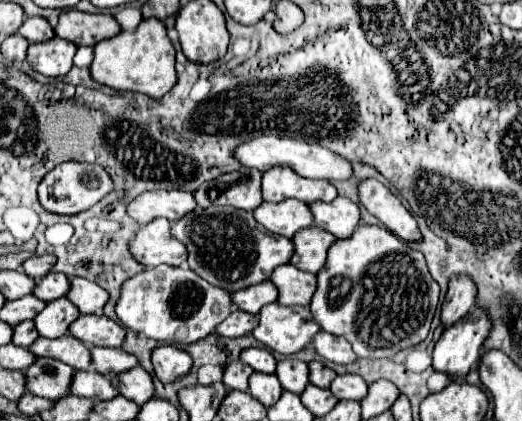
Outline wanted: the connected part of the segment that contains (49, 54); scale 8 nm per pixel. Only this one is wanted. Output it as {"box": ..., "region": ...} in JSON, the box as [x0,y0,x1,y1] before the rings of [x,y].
{"box":[27,36,77,78],"region":[[[55,36],[53,40],[47,40],[47,42],[29,44],[27,62],[39,74],[57,78],[57,76],[65,76],[73,68],[75,52],[77,52],[75,44]]]}

